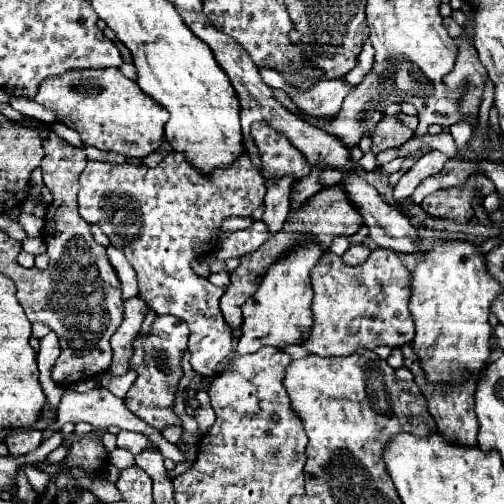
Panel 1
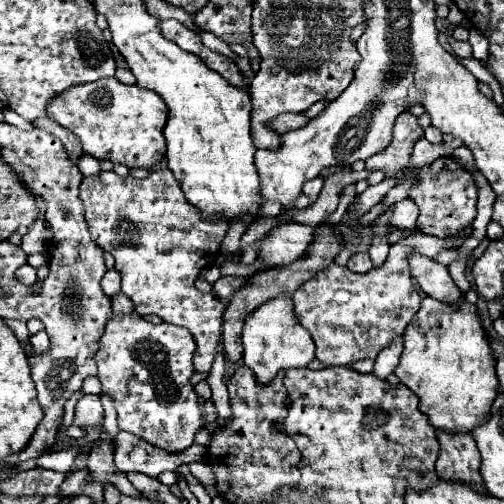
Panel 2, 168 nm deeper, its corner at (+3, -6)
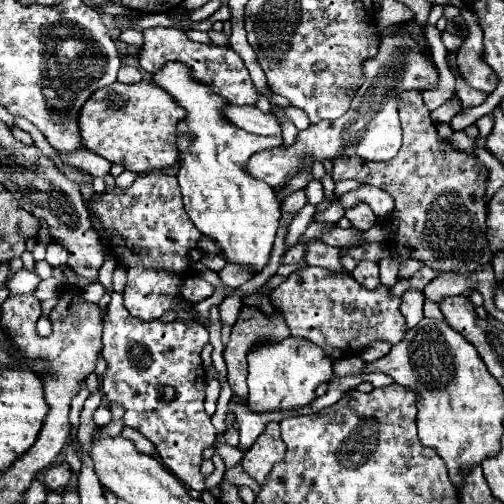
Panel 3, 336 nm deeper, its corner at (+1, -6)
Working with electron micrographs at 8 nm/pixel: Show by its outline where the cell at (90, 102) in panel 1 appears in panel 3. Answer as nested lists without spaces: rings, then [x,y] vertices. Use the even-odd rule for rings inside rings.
[[[114,82],[96,90],[86,100],[78,114],[78,128],[86,150],[108,162],[122,164],[126,170],[144,174],[168,168],[178,160],[176,120],[180,120],[180,116],[184,116],[184,110],[176,108],[172,96],[166,96],[166,92],[152,82]]]

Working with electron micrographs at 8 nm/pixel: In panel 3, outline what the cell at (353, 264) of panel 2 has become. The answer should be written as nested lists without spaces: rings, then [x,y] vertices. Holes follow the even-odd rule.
[[[368,260],[358,262],[358,266],[352,270],[352,276],[356,276],[356,280],[360,280],[360,284],[364,284],[366,288],[376,288],[376,284],[380,284],[376,262],[368,262]]]

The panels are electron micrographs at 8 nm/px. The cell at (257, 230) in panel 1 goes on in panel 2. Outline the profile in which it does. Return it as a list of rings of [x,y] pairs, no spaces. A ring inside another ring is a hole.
[[[282,224],[270,232],[270,236],[262,242],[258,260],[268,264],[292,264],[298,256],[306,256],[306,248],[314,240],[314,228],[306,224]]]

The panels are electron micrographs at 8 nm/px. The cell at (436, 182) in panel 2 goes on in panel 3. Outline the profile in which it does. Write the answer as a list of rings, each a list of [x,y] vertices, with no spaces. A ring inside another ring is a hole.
[[[420,92],[400,94],[400,122],[404,140],[400,152],[388,162],[366,162],[348,156],[334,160],[334,180],[354,178],[386,190],[394,202],[394,212],[382,222],[390,232],[390,244],[408,244],[412,258],[424,260],[442,272],[466,274],[478,264],[490,262],[486,238],[486,168],[472,156],[454,150],[448,142],[436,138],[436,126],[422,102]]]

